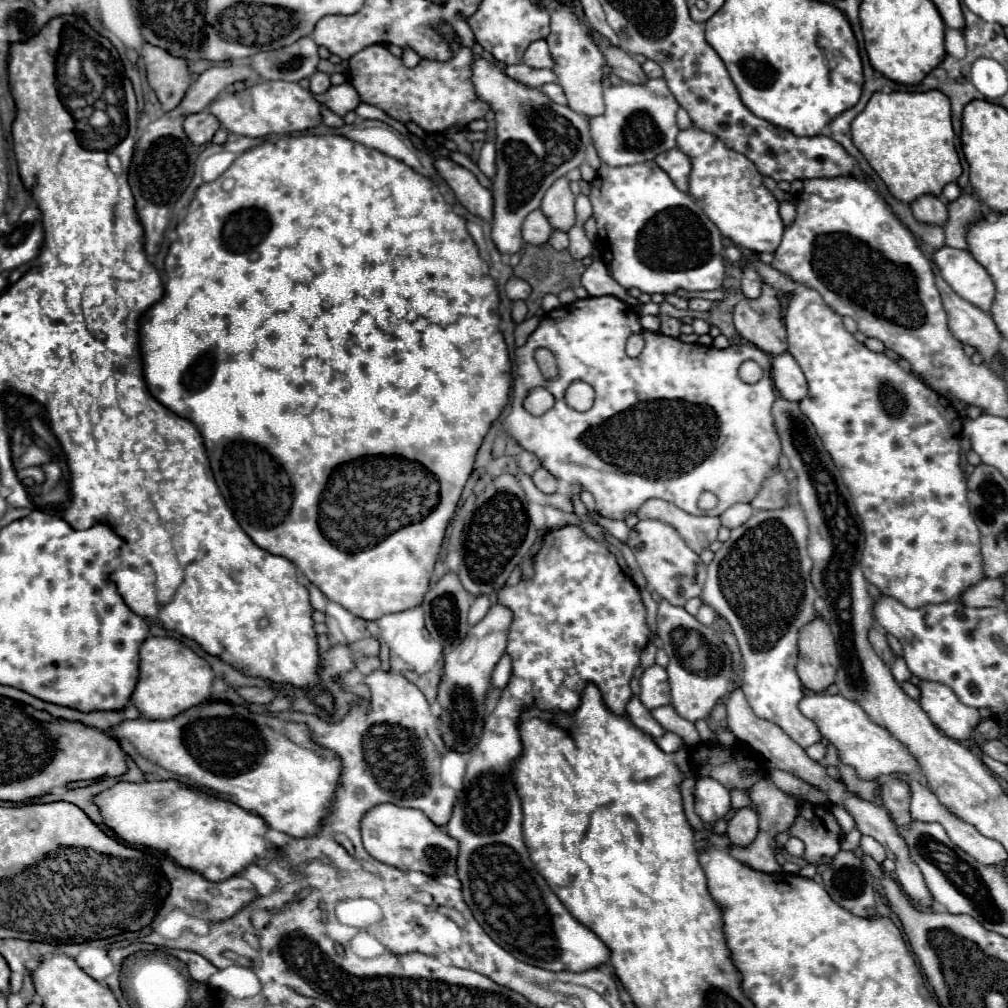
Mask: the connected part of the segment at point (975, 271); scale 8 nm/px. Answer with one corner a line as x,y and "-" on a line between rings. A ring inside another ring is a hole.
945,245
933,253
933,261
939,265
943,279
959,297
967,299
985,313
991,311
995,285
985,267
977,263
969,251

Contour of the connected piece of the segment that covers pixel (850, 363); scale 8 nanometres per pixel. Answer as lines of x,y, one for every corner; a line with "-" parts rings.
755,257
753,263
755,271
761,275
761,279
769,285
773,285
777,291
785,293
791,291
791,299
789,299
789,309
785,313
785,325
787,325
787,341
789,341
789,353
797,359
799,367
803,369
807,381
809,381
809,395
799,403
801,411
811,419
811,423
815,425
819,437
823,439
825,449
831,453
833,463
843,469
843,481
857,505
857,513
861,517
861,529
863,529
863,575
869,583
873,583
883,595
895,597
897,601
901,601
903,605
917,609
917,607
925,607
929,603
947,603
947,601
955,601
961,597
961,591
965,591
965,587
973,587
973,583
979,583
985,575
983,575
983,559
981,559
981,543
979,543
979,527
971,515
969,509
969,501
967,501
967,477
961,469
961,455
959,455
959,439
961,439
961,423
959,423
959,413
951,403
939,395
937,391
933,391
931,387
927,387
919,377
915,377
913,373
907,373
905,369
899,367
897,361
889,359
885,353
873,353
869,351
863,343
859,343
851,333
845,331
841,317
821,299
821,295
809,287
803,287
799,283
795,283
793,279
789,279
787,275
779,273
777,269
773,269
771,265
761,263

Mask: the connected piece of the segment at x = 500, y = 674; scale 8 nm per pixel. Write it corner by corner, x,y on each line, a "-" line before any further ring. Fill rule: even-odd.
505,653
494,668
492,686
497,689
503,689
508,684
510,676
511,658

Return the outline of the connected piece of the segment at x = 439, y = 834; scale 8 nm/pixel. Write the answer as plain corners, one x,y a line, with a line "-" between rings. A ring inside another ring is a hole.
391,803
373,807
361,821
363,845
377,861
401,871
423,871
427,875
457,873
457,841
447,831
435,825
423,811
405,809

